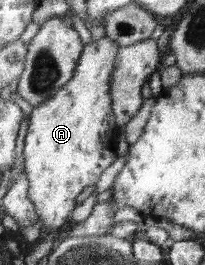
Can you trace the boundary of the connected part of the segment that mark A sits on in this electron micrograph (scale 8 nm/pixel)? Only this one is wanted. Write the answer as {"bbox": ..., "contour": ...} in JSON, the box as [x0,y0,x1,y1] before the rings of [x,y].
{"bbox":[23,35,121,235],"contour":[[[108,35],[97,41],[88,42],[78,62],[74,77],[50,99],[33,108],[24,140],[23,155],[25,171],[29,177],[30,199],[39,213],[44,235],[53,235],[62,225],[68,223],[72,209],[77,205],[82,189],[97,185],[103,173],[116,161],[118,127],[113,97],[110,95],[110,82],[117,69],[117,57],[121,45]]]}

